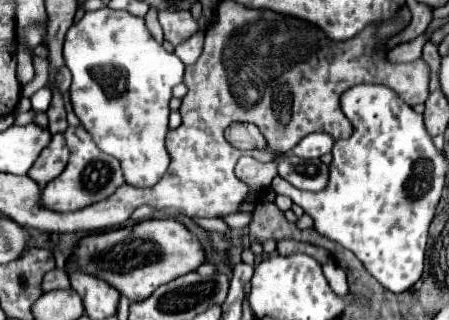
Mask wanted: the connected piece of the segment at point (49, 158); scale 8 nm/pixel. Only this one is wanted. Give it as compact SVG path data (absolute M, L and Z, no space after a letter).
M58 133L58 135L52 135L52 141L42 149L40 157L36 159L36 163L30 167L28 175L40 185L44 187L46 183L50 183L52 179L56 179L66 163L68 163L68 157L70 157L70 151L66 147L66 141L64 141L64 135Z

